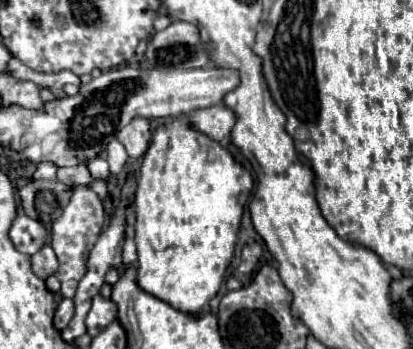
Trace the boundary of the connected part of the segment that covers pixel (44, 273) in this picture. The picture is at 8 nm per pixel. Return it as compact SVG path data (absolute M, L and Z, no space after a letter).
M45 245L41 251L37 251L31 257L31 265L33 265L33 273L39 279L47 279L49 275L53 275L57 271L57 257L55 257L53 249L49 245Z

